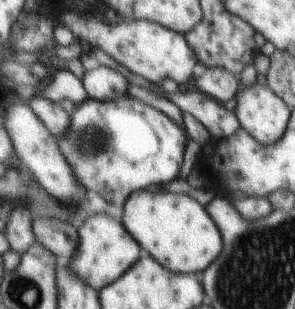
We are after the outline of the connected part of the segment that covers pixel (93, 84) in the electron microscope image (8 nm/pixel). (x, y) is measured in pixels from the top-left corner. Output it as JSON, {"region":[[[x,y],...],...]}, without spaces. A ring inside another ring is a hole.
{"region":[[[105,65],[85,72],[81,81],[90,99],[111,101],[128,94],[128,80],[119,71]]]}

